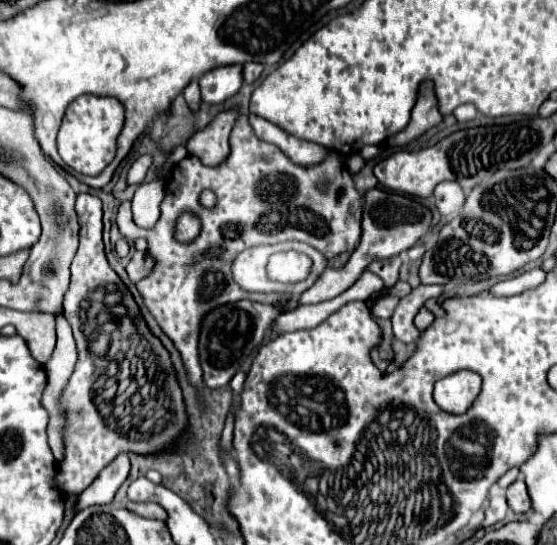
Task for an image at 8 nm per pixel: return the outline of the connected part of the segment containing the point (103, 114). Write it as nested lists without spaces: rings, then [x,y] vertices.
[[[82,94],[72,106],[68,106],[68,114],[64,114],[58,132],[58,154],[76,172],[96,176],[116,156],[116,134],[120,134],[120,126],[124,126],[124,106],[120,106],[120,102],[114,98]]]

